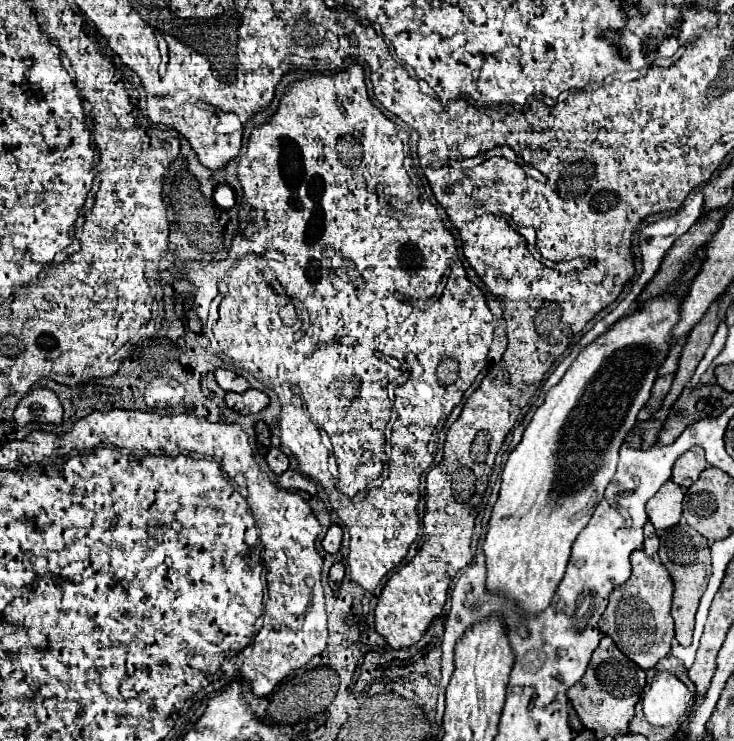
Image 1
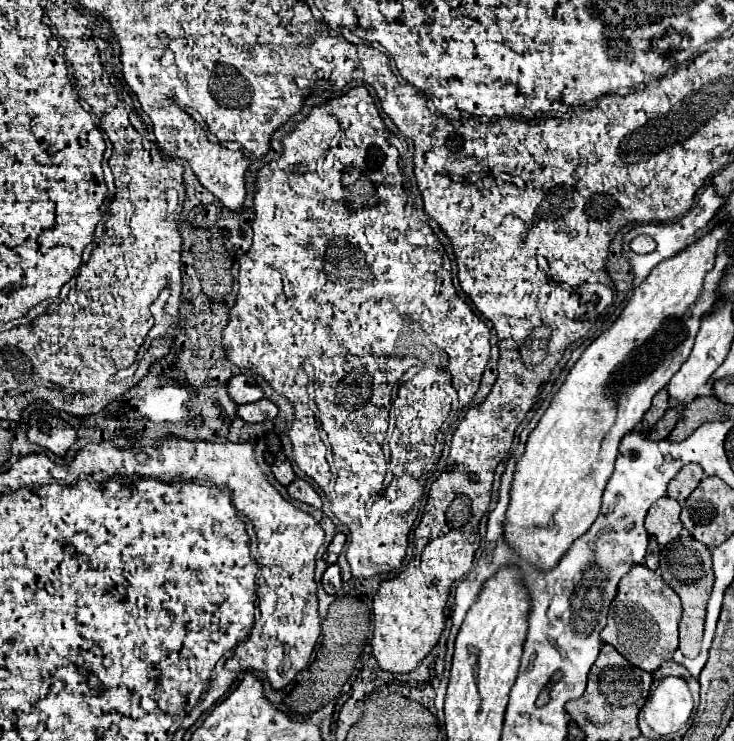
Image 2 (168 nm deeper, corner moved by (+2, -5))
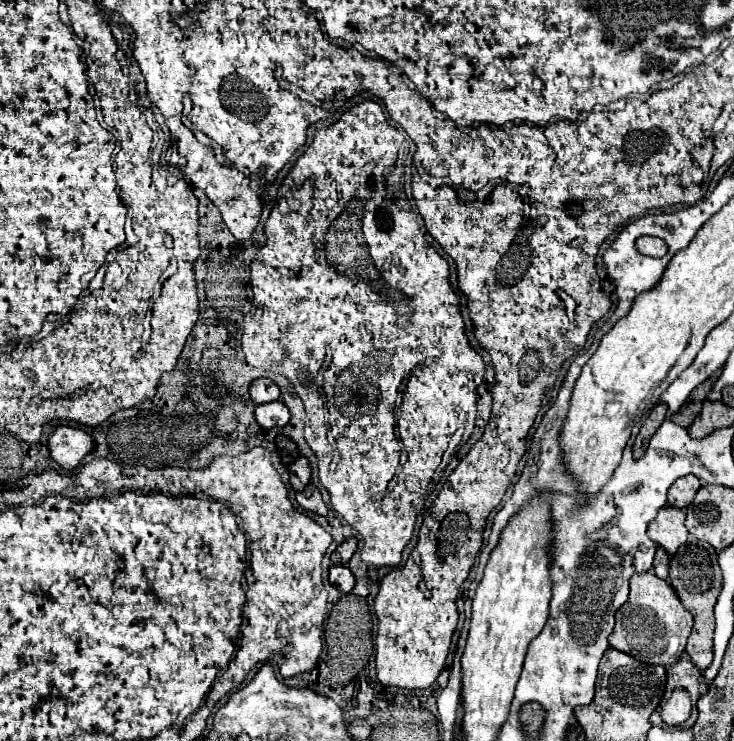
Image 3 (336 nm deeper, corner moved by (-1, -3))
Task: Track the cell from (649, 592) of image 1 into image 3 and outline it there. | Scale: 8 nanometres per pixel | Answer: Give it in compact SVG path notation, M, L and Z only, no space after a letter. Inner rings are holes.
M642 572L630 578L630 598L616 612L616 626L608 640L612 648L626 652L640 662L672 666L676 660L680 660L690 630L692 614L682 606L672 586L652 572Z

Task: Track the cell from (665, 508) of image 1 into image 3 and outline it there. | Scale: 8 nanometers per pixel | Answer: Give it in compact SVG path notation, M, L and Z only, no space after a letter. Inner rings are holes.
M664 506L658 516L648 524L648 536L656 544L660 544L668 554L676 554L676 550L686 544L688 530L684 526L684 510L674 506Z

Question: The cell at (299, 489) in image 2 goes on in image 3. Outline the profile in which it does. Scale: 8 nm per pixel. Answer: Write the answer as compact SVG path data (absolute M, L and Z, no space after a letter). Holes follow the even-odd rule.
M308 484L302 492L298 492L296 494L296 502L308 512L314 512L314 514L320 514L320 516L328 516L328 506L324 504L322 494L314 484Z

